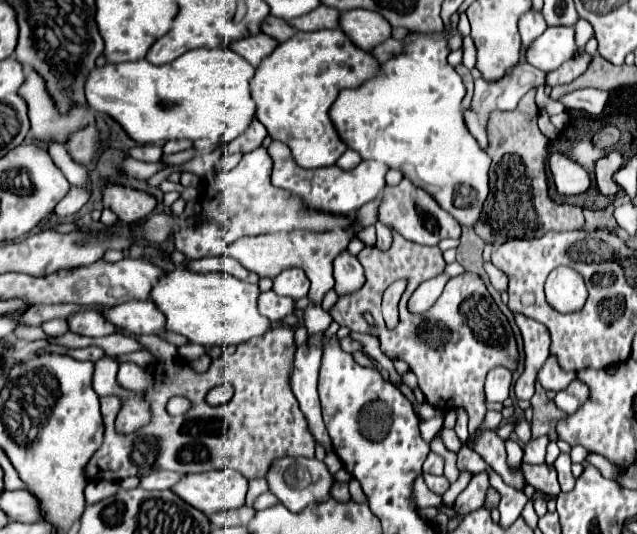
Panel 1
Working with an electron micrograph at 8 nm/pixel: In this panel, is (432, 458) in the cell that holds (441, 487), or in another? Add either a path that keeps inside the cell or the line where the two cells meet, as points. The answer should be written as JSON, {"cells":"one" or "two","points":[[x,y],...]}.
{"cells":"two","points":[[422,473],[433,474],[437,476],[444,475]]}

